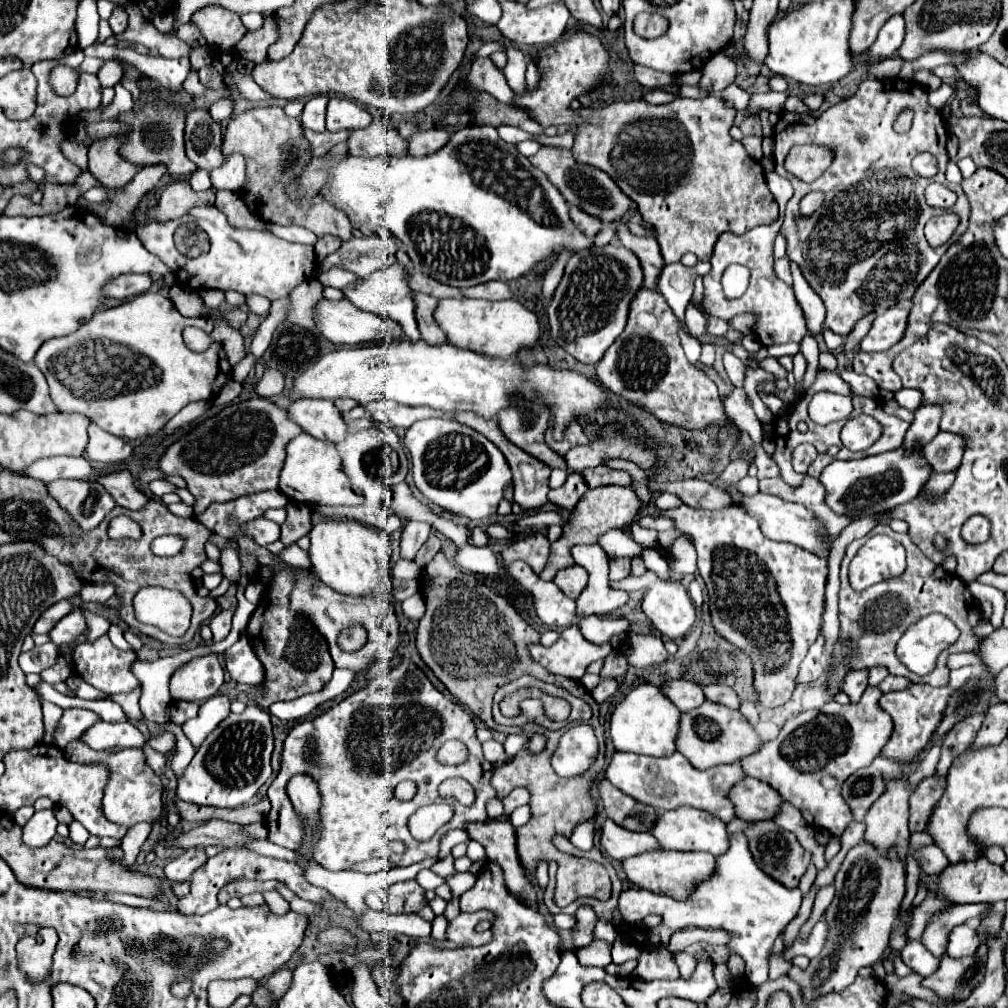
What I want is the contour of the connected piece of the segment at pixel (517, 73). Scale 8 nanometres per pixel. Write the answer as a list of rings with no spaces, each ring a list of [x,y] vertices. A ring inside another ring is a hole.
[[[507,47],[505,55],[507,55],[507,67],[503,69],[503,73],[507,77],[507,83],[515,93],[523,93],[525,91],[525,69],[527,69],[525,55],[517,47]]]

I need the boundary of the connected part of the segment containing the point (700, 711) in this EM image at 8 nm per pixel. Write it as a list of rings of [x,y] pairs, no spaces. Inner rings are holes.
[[[707,701],[705,705],[681,715],[681,739],[677,739],[677,751],[683,753],[693,767],[709,769],[723,763],[741,761],[763,745],[755,727],[735,709]]]

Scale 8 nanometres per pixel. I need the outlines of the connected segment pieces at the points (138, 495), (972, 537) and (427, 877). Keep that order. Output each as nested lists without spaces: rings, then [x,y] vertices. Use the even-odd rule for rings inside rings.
[[[117,471],[117,473],[109,473],[109,475],[101,475],[97,481],[105,483],[105,487],[109,487],[109,493],[113,495],[115,503],[129,509],[129,511],[139,511],[145,507],[145,503],[151,501],[151,495],[143,493],[135,485],[135,479],[129,471]]]
[[[973,515],[963,525],[963,539],[973,545],[985,543],[989,539],[989,533],[991,533],[991,523],[983,515]]]
[[[421,869],[419,873],[417,873],[417,877],[415,877],[415,881],[425,889],[425,891],[429,891],[429,889],[437,889],[441,883],[445,883],[439,875],[435,875],[435,873],[431,873],[429,869]]]

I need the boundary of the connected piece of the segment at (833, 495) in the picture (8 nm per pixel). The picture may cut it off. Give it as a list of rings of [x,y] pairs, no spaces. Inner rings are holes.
[[[897,449],[893,453],[865,457],[857,461],[833,459],[821,471],[827,507],[837,515],[859,519],[915,499],[929,477],[929,471],[925,471],[925,467],[921,469],[921,463],[917,463],[917,455],[921,455],[919,449],[911,457],[903,457],[903,449]]]

